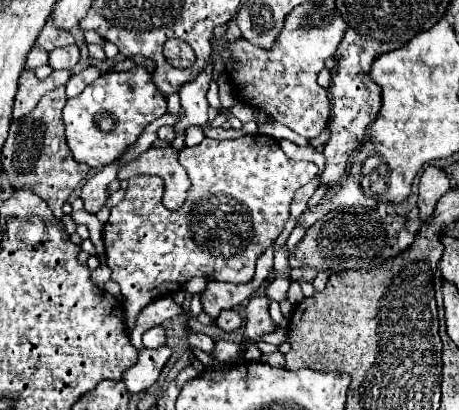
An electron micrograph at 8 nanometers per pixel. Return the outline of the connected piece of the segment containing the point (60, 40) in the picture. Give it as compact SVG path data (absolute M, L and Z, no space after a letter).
M47 21L47 25L43 27L43 31L37 37L37 45L41 49L45 49L45 51L53 51L53 49L69 45L69 43L75 43L73 37L71 37L71 33L63 33L63 31L55 29L51 21Z

